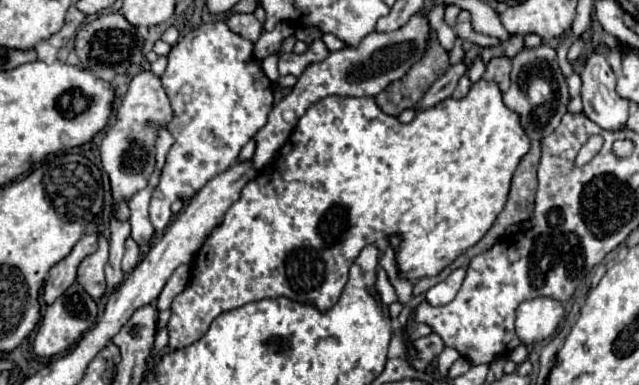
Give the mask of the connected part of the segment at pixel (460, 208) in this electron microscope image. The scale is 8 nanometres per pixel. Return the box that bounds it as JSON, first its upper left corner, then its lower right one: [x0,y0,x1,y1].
[169,80,531,350]

